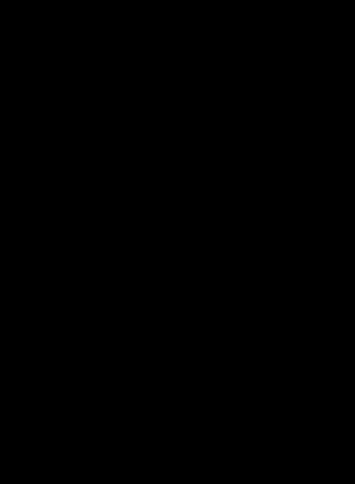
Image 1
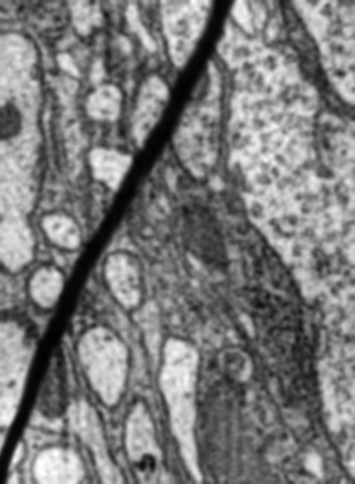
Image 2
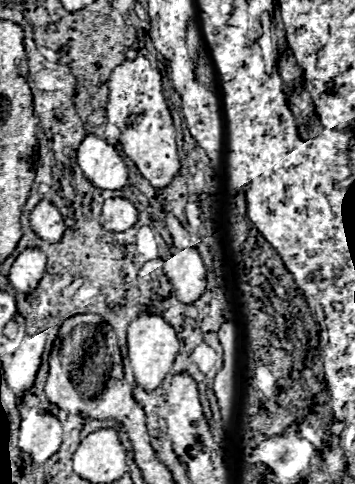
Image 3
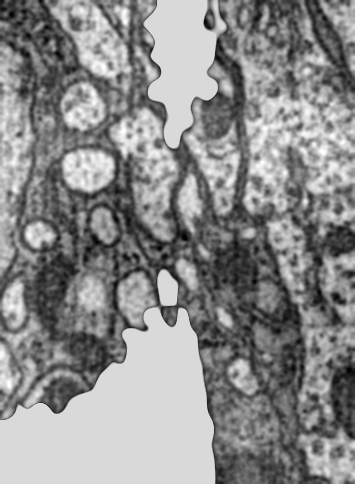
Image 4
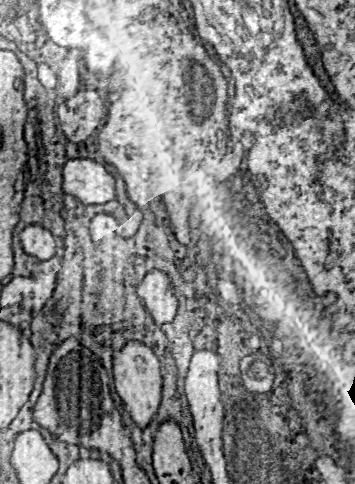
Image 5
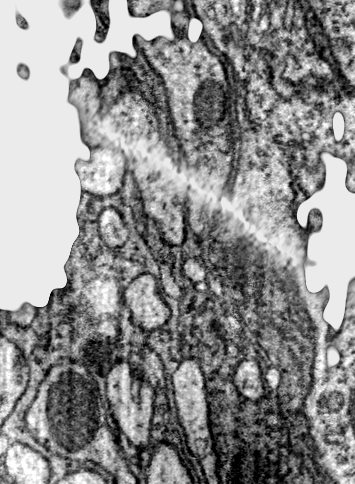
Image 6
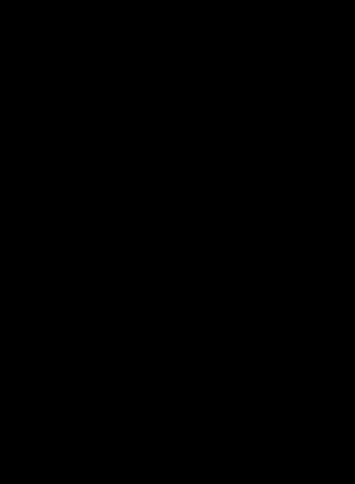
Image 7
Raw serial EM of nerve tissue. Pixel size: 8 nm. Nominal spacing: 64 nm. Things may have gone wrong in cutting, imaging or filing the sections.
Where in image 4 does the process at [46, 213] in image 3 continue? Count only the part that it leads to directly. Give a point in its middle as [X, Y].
[39, 235]

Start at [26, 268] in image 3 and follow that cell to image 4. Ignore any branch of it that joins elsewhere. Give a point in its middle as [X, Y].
[13, 303]

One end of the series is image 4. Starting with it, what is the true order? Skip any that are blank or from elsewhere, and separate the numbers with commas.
4, 6, 5, 2, 3

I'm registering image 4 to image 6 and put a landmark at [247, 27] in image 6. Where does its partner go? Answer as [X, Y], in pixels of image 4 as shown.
[255, 31]

